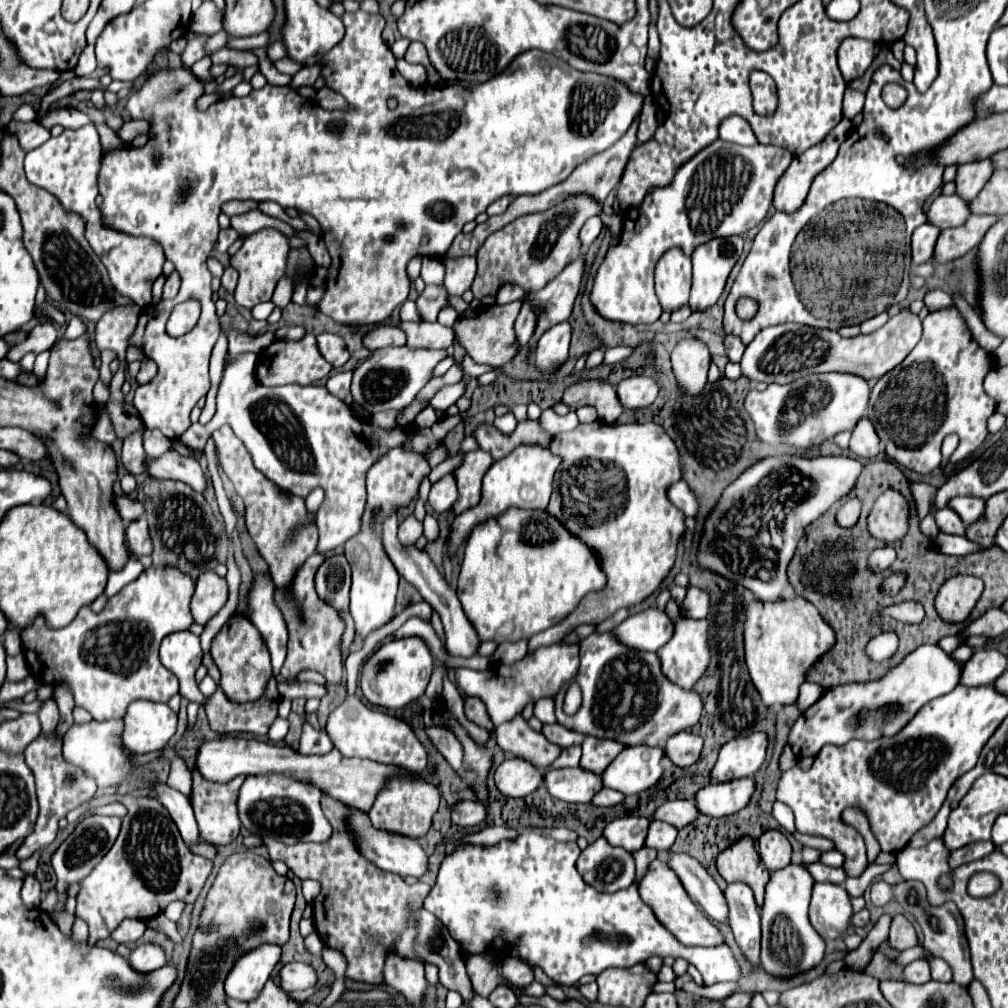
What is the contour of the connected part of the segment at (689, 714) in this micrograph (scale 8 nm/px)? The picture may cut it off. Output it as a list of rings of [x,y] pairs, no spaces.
[[[609,632],[591,634],[581,640],[581,666],[573,680],[581,686],[583,706],[575,716],[567,716],[561,708],[565,696],[565,688],[561,688],[561,692],[557,692],[555,696],[557,722],[569,730],[577,730],[587,736],[617,740],[627,746],[647,744],[663,748],[667,740],[677,732],[689,732],[699,722],[703,712],[703,700],[697,692],[685,692],[665,680],[659,668],[657,654],[621,648],[621,644],[615,644]]]

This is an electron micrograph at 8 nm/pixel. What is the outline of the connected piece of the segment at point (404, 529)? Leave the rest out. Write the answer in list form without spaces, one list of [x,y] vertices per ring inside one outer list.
[[[407,516],[401,524],[399,524],[399,530],[397,530],[397,538],[401,544],[409,546],[413,544],[419,536],[423,534],[423,524],[419,520],[415,520],[413,516]]]

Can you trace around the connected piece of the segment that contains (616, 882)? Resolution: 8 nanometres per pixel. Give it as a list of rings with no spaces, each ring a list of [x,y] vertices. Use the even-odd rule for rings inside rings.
[[[603,836],[581,852],[577,870],[595,890],[609,894],[627,888],[635,880],[633,854],[611,846]]]

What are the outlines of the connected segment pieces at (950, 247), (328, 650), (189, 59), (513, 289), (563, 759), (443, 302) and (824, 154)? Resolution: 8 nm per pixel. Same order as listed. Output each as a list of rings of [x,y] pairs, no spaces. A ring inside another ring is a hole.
[[[973,214],[963,226],[943,230],[937,240],[933,260],[937,264],[947,264],[951,260],[961,258],[963,254],[967,254],[971,248],[975,248],[983,240],[987,230],[995,222],[997,222],[997,216],[975,216]]]
[[[321,554],[309,556],[295,572],[289,588],[287,590],[277,588],[273,596],[289,628],[287,660],[281,668],[281,678],[287,682],[293,682],[301,670],[315,670],[323,674],[329,684],[341,684],[343,678],[343,658],[339,654],[339,638],[343,634],[343,622],[339,620],[337,610],[317,596],[313,586],[313,576],[321,560],[325,560]]]
[[[201,36],[201,38],[197,38],[197,40],[191,40],[191,42],[187,44],[187,48],[185,48],[185,50],[183,50],[183,54],[181,54],[181,60],[183,60],[183,64],[191,66],[193,62],[197,62],[199,58],[203,58],[203,56],[205,56],[205,50],[203,50],[203,44],[205,44],[205,40],[207,40],[207,36]]]
[[[503,284],[499,290],[497,290],[497,302],[499,304],[505,304],[505,302],[513,302],[516,300],[521,300],[525,292],[521,286],[517,284]]]
[[[571,746],[561,752],[561,756],[551,764],[551,768],[575,768],[579,766],[581,758],[581,746]]]
[[[425,286],[425,290],[417,298],[417,310],[421,320],[435,322],[437,312],[447,306],[447,290],[443,286]]]
[[[843,118],[833,132],[821,142],[791,160],[785,174],[777,180],[773,190],[773,206],[783,212],[793,212],[803,204],[815,172],[821,172],[837,156],[841,142],[851,130],[851,120]]]

